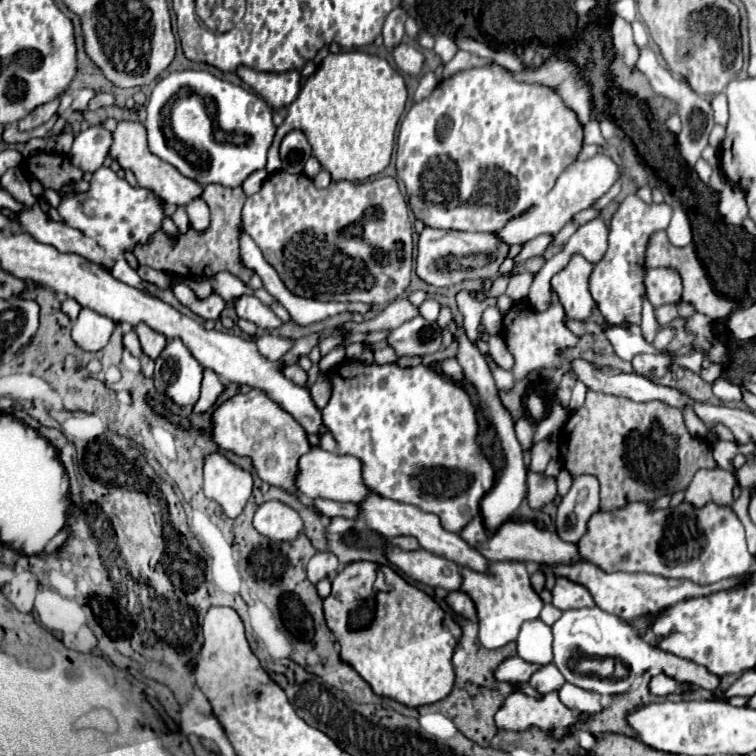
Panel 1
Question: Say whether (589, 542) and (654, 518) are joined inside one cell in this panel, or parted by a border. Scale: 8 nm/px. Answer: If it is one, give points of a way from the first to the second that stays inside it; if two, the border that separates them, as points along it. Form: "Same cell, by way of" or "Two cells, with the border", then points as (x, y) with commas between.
Same cell, by way of (649, 521)

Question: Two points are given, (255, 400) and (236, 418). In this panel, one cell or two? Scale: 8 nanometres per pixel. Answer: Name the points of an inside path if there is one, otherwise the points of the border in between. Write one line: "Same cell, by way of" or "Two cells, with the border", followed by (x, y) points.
Same cell, by way of (246, 408)

